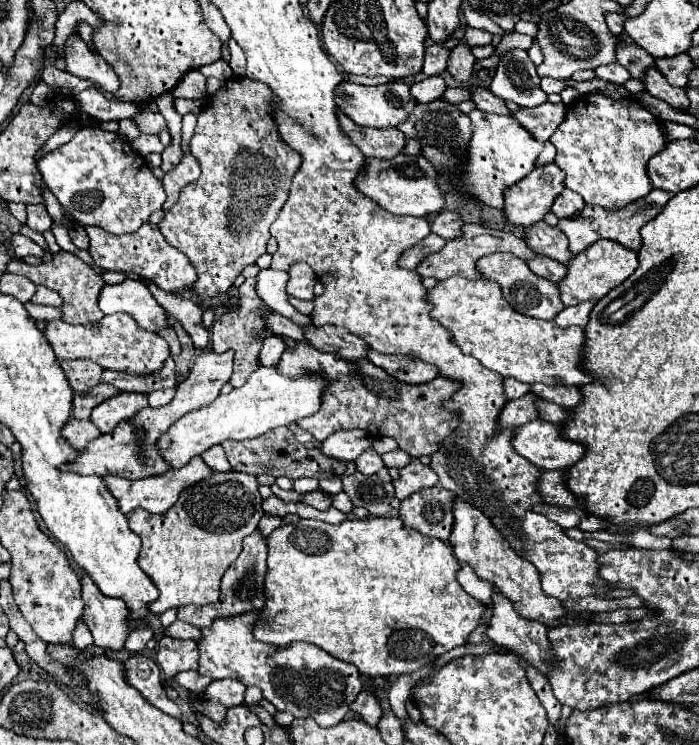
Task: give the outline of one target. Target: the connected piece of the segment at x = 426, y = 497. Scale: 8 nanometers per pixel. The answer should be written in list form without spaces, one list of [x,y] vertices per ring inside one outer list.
[[[434,485],[416,491],[400,503],[400,519],[428,537],[448,541],[454,525],[454,493]]]

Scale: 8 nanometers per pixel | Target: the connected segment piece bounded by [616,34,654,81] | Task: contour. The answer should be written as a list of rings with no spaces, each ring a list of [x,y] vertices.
[[[621,34],[620,38],[624,39],[624,43],[618,45],[618,49],[616,49],[618,63],[624,65],[634,79],[644,81],[646,71],[654,65],[654,57],[650,57],[650,53],[646,53],[642,47],[630,41],[625,34]]]

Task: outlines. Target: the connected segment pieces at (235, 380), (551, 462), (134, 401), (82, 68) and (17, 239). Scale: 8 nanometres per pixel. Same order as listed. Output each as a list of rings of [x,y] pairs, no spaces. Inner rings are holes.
[[[246,279],[244,285],[240,285],[240,301],[238,307],[224,313],[220,319],[216,319],[212,327],[212,349],[214,353],[224,353],[224,351],[234,351],[234,371],[230,385],[232,387],[242,387],[246,383],[246,377],[254,369],[258,369],[258,355],[262,349],[262,331],[266,329],[266,319],[264,313],[272,311],[270,307],[264,305],[264,301],[256,293],[256,279]]]
[[[544,419],[530,421],[518,427],[512,445],[518,453],[546,471],[568,471],[570,465],[578,463],[586,453],[586,447],[582,443],[562,437],[560,425]]]
[[[120,393],[94,407],[90,421],[102,431],[110,433],[120,421],[130,419],[138,409],[148,407],[148,397],[144,393]]]
[[[72,33],[66,39],[62,55],[66,59],[66,71],[70,75],[92,81],[106,93],[114,93],[114,89],[118,89],[118,77],[114,69],[106,65],[106,61],[96,51],[92,51],[78,33]]]
[[[14,235],[12,237],[12,247],[14,247],[14,253],[18,257],[28,257],[28,255],[34,255],[34,257],[44,257],[44,247],[40,247],[38,243],[34,243],[32,239],[24,237],[24,235]]]

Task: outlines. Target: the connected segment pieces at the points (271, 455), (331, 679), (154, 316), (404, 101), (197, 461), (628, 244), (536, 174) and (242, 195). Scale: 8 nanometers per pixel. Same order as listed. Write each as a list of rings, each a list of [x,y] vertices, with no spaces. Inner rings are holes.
[[[274,429],[270,433],[264,433],[262,437],[254,437],[254,439],[246,439],[246,441],[224,441],[222,447],[226,451],[226,457],[232,465],[232,469],[242,471],[242,473],[250,473],[250,475],[268,473],[274,477],[284,475],[290,479],[300,479],[300,477],[328,479],[328,477],[350,475],[356,469],[354,461],[338,461],[334,457],[324,455],[318,447],[308,449],[306,445],[298,443],[290,429]]]
[[[250,611],[238,617],[218,619],[210,629],[202,629],[202,641],[198,643],[198,673],[212,679],[236,679],[244,685],[256,685],[262,689],[264,699],[278,711],[288,711],[294,717],[312,717],[320,727],[340,723],[362,691],[358,669],[310,643],[278,649],[276,645],[256,641],[254,623],[258,619],[260,613]]]
[[[126,279],[118,285],[106,285],[100,293],[98,307],[102,313],[128,313],[134,321],[148,331],[162,331],[170,327],[168,313],[158,305],[146,283],[138,279]]]
[[[344,81],[342,89],[338,89],[338,91],[344,91],[350,95],[350,101],[342,103],[342,111],[354,123],[358,123],[362,127],[374,127],[374,129],[396,127],[396,125],[404,123],[418,103],[416,97],[412,97],[412,93],[410,93],[410,85],[402,83],[402,81],[382,83],[382,85],[358,85],[358,83]]]
[[[198,455],[194,459],[190,459],[184,467],[180,469],[172,469],[170,473],[164,473],[164,475],[158,475],[158,477],[146,477],[146,479],[138,479],[138,481],[132,481],[132,479],[124,479],[124,477],[104,477],[110,493],[116,497],[118,501],[118,507],[124,515],[132,513],[136,507],[142,507],[150,513],[166,513],[174,503],[176,499],[180,497],[180,493],[186,489],[186,487],[192,487],[196,483],[200,483],[202,479],[208,479],[214,475],[214,469],[210,469],[204,459]]]
[[[652,189],[646,197],[626,205],[626,209],[620,209],[620,211],[606,211],[598,205],[586,205],[586,209],[582,209],[582,213],[578,217],[572,217],[572,219],[560,219],[558,221],[558,229],[568,237],[570,241],[570,249],[574,253],[582,253],[584,249],[588,249],[592,243],[596,243],[598,239],[612,239],[612,241],[618,241],[620,245],[624,245],[626,249],[632,249],[632,251],[640,251],[642,249],[642,237],[640,237],[640,229],[642,225],[646,225],[650,219],[654,219],[662,207],[668,203],[672,195],[668,191],[658,191],[658,189]]]
[[[556,163],[536,167],[518,185],[506,189],[504,213],[508,223],[528,227],[534,221],[542,221],[564,187],[564,173]]]
[[[236,77],[236,79],[226,81],[212,97],[208,97],[206,109],[198,115],[196,131],[194,131],[194,137],[192,137],[192,141],[190,141],[190,151],[192,151],[192,155],[198,159],[198,163],[200,163],[200,167],[202,167],[202,175],[200,175],[194,183],[190,183],[190,185],[184,187],[184,191],[180,193],[180,199],[176,201],[176,205],[174,205],[174,207],[164,215],[164,219],[158,223],[158,229],[162,231],[164,239],[166,239],[170,245],[174,245],[176,249],[180,249],[180,251],[190,259],[190,263],[194,265],[194,269],[196,269],[196,273],[198,273],[198,279],[196,279],[196,283],[194,283],[190,289],[178,289],[178,291],[174,291],[174,295],[178,295],[178,297],[184,297],[184,299],[196,299],[196,297],[198,297],[198,299],[208,299],[208,297],[216,297],[216,295],[220,295],[220,293],[226,293],[226,291],[234,285],[234,281],[236,281],[236,277],[242,273],[242,269],[248,267],[248,265],[252,265],[252,263],[256,263],[256,259],[266,253],[266,241],[270,239],[270,231],[268,231],[268,229],[270,229],[270,225],[276,221],[276,217],[278,217],[282,205],[286,203],[288,193],[290,193],[292,177],[294,177],[294,173],[296,173],[298,167],[300,167],[300,155],[294,153],[294,151],[278,137],[278,131],[274,129],[274,121],[270,121],[270,115],[266,113],[266,105],[270,105],[270,89],[266,89],[266,85],[262,85],[262,83],[258,83],[258,81],[250,81],[250,79],[246,79],[246,77]]]

